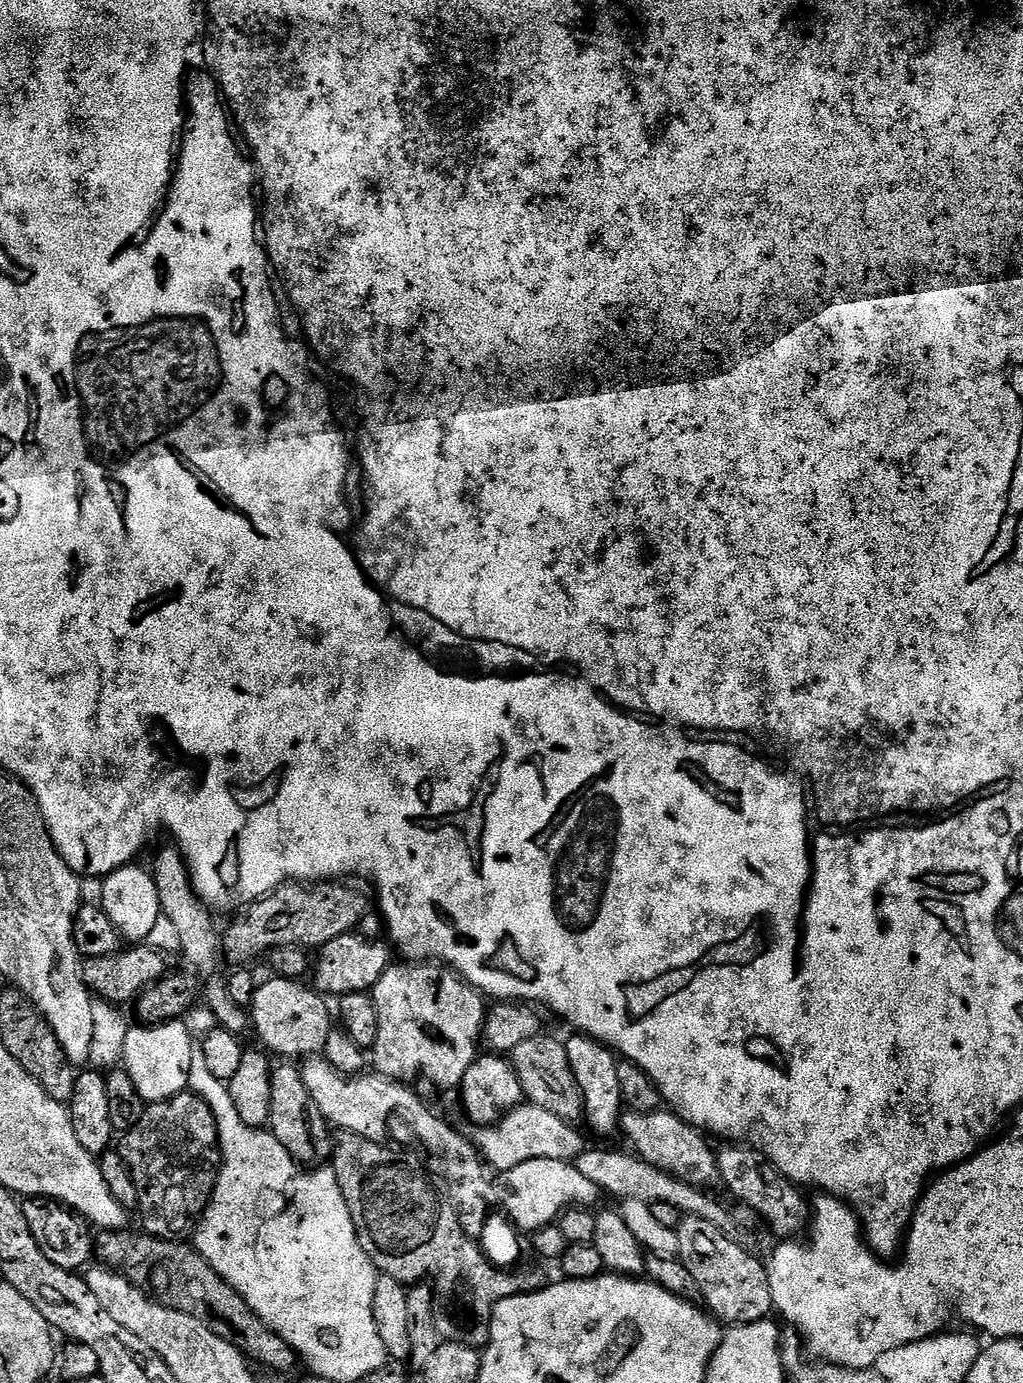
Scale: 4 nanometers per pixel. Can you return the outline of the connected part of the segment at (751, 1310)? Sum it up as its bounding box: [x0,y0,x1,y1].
[675,1216,773,1325]

